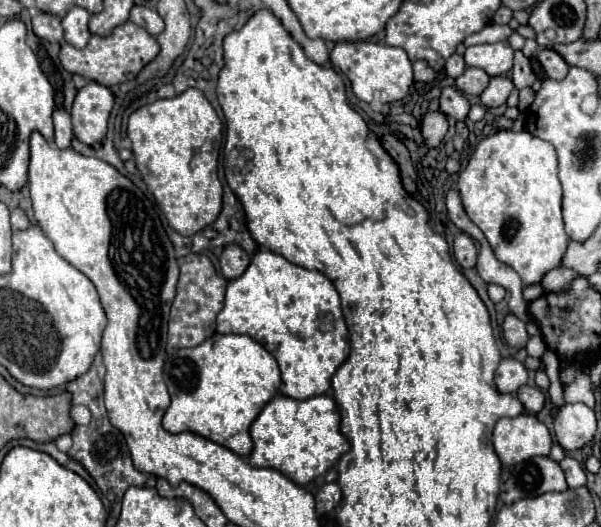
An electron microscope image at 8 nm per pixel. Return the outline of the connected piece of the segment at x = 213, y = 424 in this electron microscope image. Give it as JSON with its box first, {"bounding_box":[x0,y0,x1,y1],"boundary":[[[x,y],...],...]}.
{"bounding_box":[162,334,280,456],"boundary":[[[214,334],[194,348],[180,348],[166,358],[164,382],[170,392],[170,406],[162,426],[172,432],[194,432],[240,456],[252,452],[250,424],[280,388],[280,370],[274,356],[244,334]]]}

